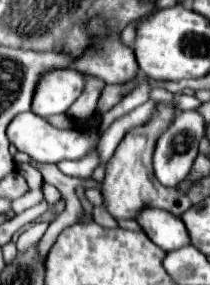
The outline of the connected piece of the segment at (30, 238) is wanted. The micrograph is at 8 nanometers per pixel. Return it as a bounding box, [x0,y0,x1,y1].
[16,222,49,253]

